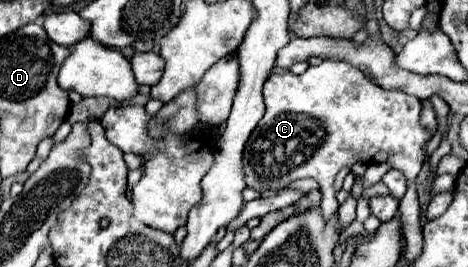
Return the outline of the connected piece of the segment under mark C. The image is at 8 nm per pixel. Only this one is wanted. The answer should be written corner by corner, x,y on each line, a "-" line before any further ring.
326,60
318,66
308,66
308,70
300,76
292,72
272,74
264,84
264,104
266,114
244,146
242,170
246,186
258,192
266,192
282,190
290,182
300,178
314,178
320,184
320,192
324,194
320,202
322,218
332,218
334,212
338,212
332,182
342,168
354,166
356,162
386,162
390,168
404,172
406,178
416,178
424,162
424,146
432,138
432,132
420,124
422,104
416,96
410,96
402,90
384,90
382,86
372,82
364,72
346,62

